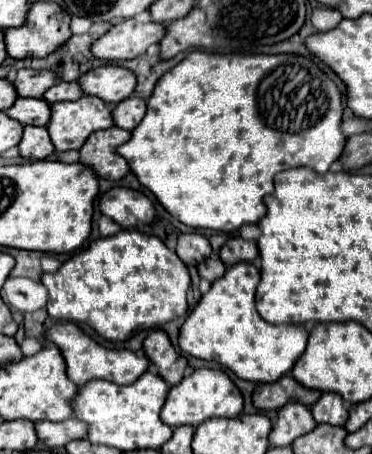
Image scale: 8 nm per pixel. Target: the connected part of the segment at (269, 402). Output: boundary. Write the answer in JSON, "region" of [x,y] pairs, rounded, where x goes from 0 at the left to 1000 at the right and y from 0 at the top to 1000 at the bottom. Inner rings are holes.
{"region":[[[763,826],[742,844],[726,844],[726,848],[694,844],[683,857],[677,883],[683,883],[688,901],[747,905],[774,883],[801,883],[801,888],[833,896],[855,883],[860,870],[866,870],[860,861],[839,861],[839,857],[812,852],[785,826]]]}

